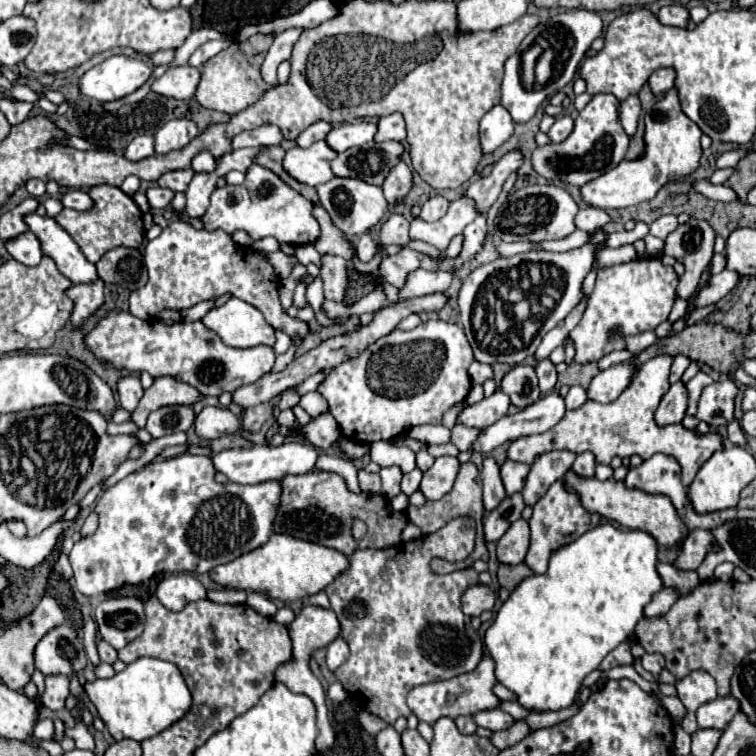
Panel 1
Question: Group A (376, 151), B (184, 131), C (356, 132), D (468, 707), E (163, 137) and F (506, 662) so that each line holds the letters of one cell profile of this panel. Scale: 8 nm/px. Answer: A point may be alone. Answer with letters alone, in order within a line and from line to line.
A
B E
C
D
F

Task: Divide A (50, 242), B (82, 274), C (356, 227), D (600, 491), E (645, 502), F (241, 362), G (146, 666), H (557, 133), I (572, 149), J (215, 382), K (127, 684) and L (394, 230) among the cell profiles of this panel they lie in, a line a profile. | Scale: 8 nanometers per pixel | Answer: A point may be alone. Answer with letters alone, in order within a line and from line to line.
A B
C
D E
F J
G K
H
I
L

